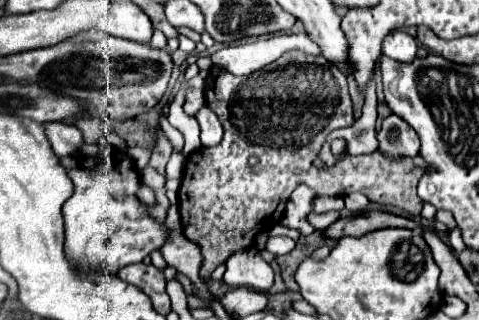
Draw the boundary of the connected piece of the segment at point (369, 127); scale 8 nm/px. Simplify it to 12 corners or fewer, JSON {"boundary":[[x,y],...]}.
{"boundary":[[375,83],[365,93],[361,117],[333,131],[319,157],[329,163],[329,139],[343,137],[351,155],[377,149]]}

